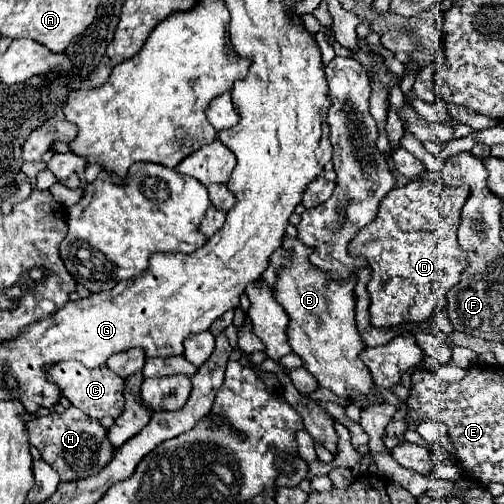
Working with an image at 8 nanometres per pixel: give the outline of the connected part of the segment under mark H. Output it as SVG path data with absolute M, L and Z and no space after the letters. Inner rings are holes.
M67 407L63 413L51 411L43 417L35 417L29 423L29 441L41 451L41 457L59 473L61 481L77 481L97 475L115 455L115 447L107 437L107 429L85 415L77 407Z

